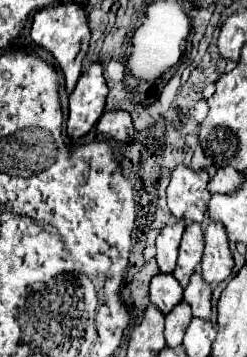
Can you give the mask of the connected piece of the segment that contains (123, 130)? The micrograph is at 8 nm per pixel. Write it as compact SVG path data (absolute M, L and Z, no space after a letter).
M105 111L101 119L97 121L97 129L113 139L121 141L131 141L133 139L133 125L131 125L131 115L129 111Z

